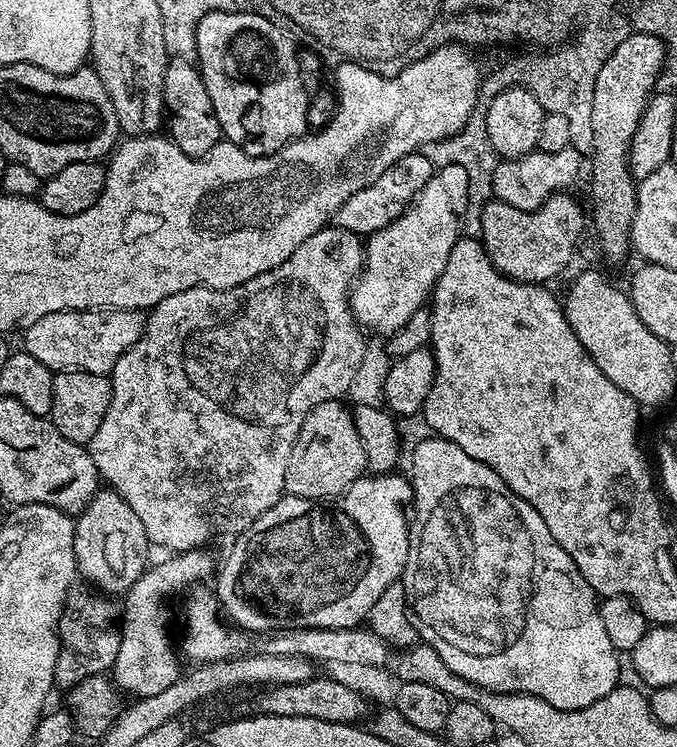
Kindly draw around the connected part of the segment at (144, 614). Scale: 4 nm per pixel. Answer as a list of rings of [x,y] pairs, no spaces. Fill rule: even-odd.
[[[204,546],[192,548],[188,552],[169,555],[169,560],[164,560],[161,564],[153,563],[134,582],[134,586],[123,593],[118,658],[110,673],[121,693],[129,692],[129,697],[132,698],[158,694],[161,690],[174,686],[174,682],[182,675],[181,661],[174,651],[174,640],[172,644],[168,637],[168,616],[164,613],[164,599],[179,588],[187,590],[207,581],[217,571],[218,560],[208,550]]]

